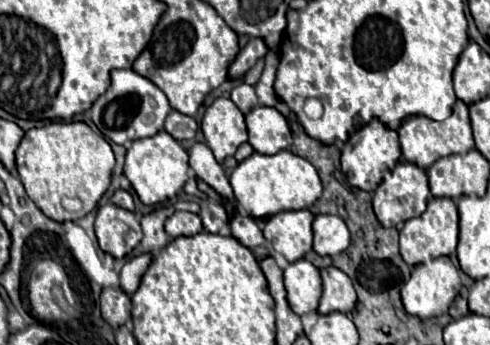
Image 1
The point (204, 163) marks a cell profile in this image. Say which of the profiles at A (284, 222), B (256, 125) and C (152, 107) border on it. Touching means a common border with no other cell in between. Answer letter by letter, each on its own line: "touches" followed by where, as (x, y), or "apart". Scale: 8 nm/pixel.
A: apart
B: apart
C: apart

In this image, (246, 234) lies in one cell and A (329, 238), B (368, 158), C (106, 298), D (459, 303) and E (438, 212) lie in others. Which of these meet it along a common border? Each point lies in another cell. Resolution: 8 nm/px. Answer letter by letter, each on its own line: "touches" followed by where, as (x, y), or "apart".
A: apart
B: apart
C: apart
D: apart
E: apart

